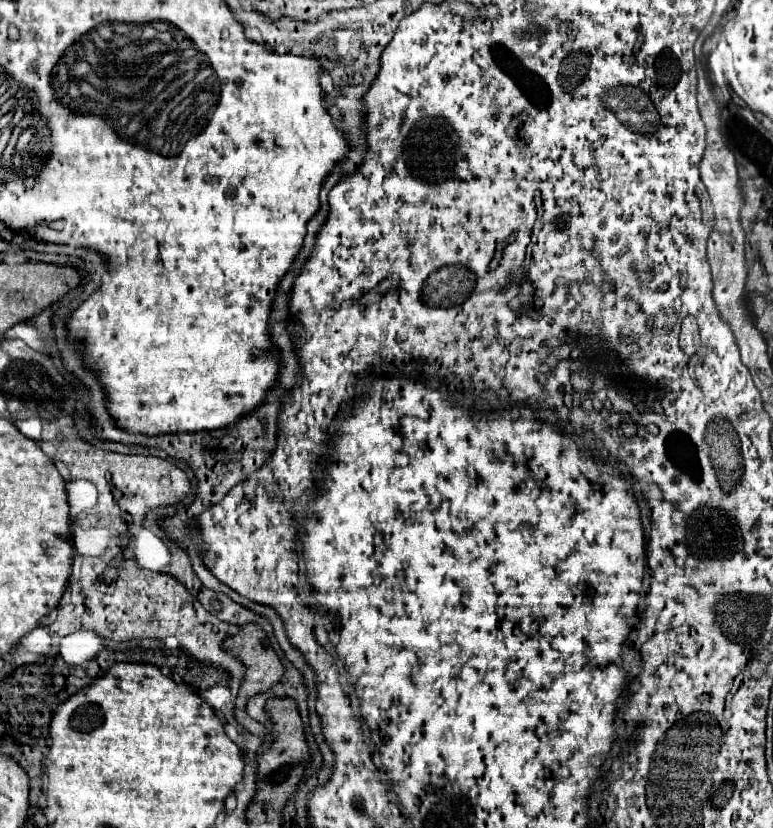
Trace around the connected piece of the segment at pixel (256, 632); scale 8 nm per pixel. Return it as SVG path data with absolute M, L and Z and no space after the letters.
M247 623L247 625L241 625L241 629L239 629L237 635L233 635L233 637L229 637L229 639L225 641L225 649L229 649L233 655L237 655L237 657L247 665L247 675L245 675L245 681L243 681L243 685L241 685L239 697L237 697L235 717L237 717L237 721L243 725L245 731L249 731L249 733L253 733L253 735L259 735L259 737L263 737L265 727L263 727L259 721L247 719L247 717L243 715L245 703L247 703L249 697L253 697L253 695L257 695L257 693L263 693L263 691L271 689L273 685L277 685L277 683L283 679L283 675L285 675L285 667L283 667L279 655L277 655L271 647L265 647L265 645L263 645L263 641L261 641L263 637L265 637L265 631L261 629L261 625L257 625L257 623Z

